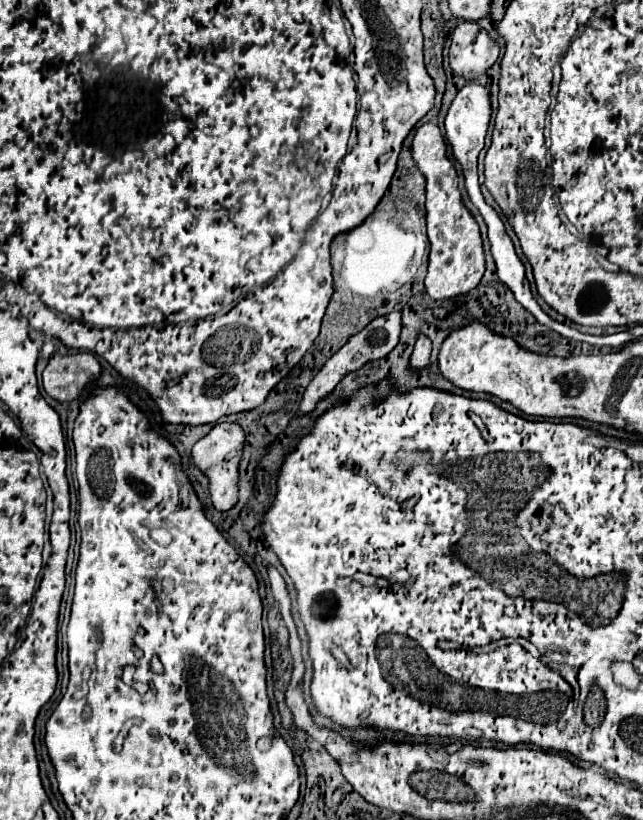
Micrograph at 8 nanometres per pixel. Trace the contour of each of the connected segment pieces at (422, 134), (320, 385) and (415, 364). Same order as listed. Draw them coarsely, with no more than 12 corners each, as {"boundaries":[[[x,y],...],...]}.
{"boundaries":[[[437,124],[413,138],[427,178],[425,292],[467,294],[485,272],[479,226]],[[401,312],[373,320],[319,370],[297,416],[315,410],[367,362],[385,358],[401,334]],[[419,336],[409,368],[423,370],[431,364],[431,342]]]}

